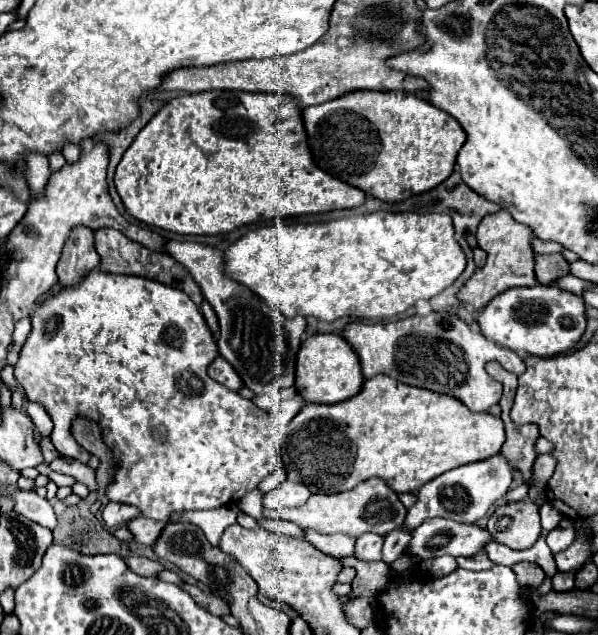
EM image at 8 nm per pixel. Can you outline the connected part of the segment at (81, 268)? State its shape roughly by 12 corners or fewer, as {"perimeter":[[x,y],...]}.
{"perimeter":[[75,228],[57,264],[61,288],[99,268],[89,228]]}

